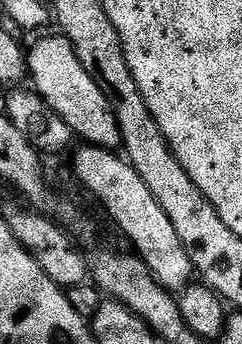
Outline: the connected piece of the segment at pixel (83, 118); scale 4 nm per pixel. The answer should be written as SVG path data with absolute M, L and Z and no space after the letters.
M53 34L54 36L46 36L43 35L41 38L43 40L38 40L35 42L34 45L31 46L31 48L28 48L28 80L29 83L34 83L32 85L33 91L37 93L37 95L41 96L42 101L44 101L45 104L48 105L48 107L51 108L52 111L54 111L56 114L60 114L60 118L64 118L64 122L68 122L68 126L72 131L74 131L75 137L83 145L86 146L93 146L96 148L107 148L109 150L118 150L122 148L122 135L120 134L120 130L118 129L118 123L116 122L116 118L114 117L114 112L110 108L110 103L108 102L108 98L105 96L105 94L100 90L100 86L96 86L96 82L92 77L89 76L88 73L84 70L84 66L80 61L76 58L76 54L73 52L73 50L70 48L70 45L66 43L65 39L61 35Z

